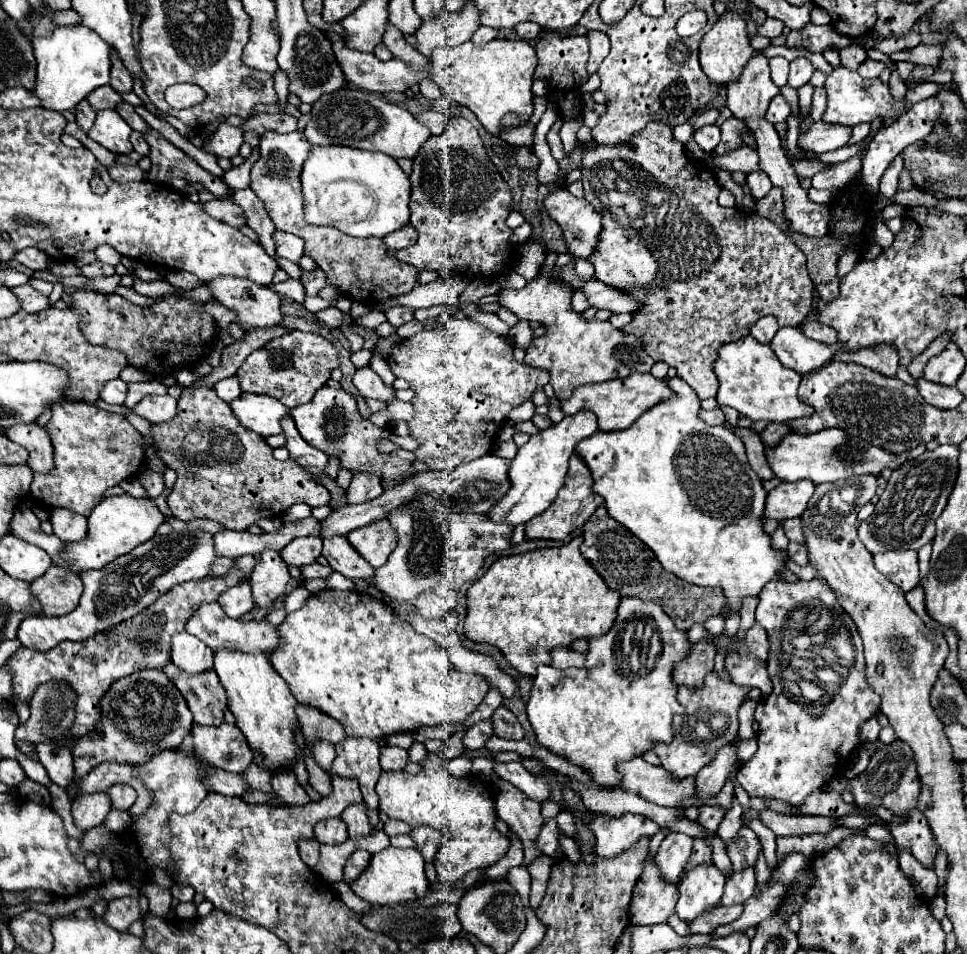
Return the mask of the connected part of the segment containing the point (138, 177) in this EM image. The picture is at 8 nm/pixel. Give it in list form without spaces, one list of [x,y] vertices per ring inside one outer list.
[[[114,165],[114,167],[110,167],[110,177],[118,183],[130,183],[130,181],[144,181],[146,173],[138,165],[134,165],[134,167]]]

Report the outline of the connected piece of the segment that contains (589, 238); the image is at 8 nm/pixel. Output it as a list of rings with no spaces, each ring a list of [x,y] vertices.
[[[554,189],[544,201],[548,215],[566,233],[564,243],[574,259],[590,259],[596,251],[602,219],[600,213],[586,201],[574,197],[568,189]]]

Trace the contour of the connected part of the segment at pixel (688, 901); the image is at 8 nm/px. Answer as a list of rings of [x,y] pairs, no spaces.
[[[698,865],[688,871],[680,881],[680,899],[676,903],[678,917],[690,923],[702,913],[720,905],[724,883],[724,875],[714,865]]]

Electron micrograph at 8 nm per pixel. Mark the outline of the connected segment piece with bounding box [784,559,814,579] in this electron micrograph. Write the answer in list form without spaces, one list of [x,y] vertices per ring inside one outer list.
[[[786,559],[786,569],[788,571],[792,571],[798,579],[814,579],[814,567],[812,565],[804,565],[804,567],[800,567],[800,565],[794,565],[790,559]]]

